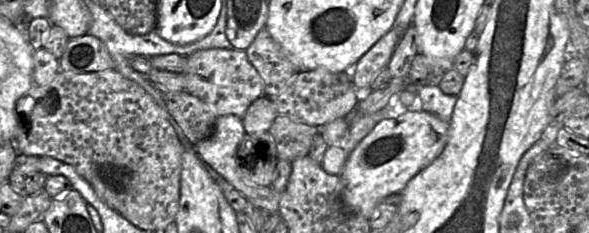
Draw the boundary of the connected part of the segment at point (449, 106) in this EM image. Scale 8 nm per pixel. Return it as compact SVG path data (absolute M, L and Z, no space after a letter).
M409 83L405 90L415 91L419 97L420 110L432 113L442 121L449 123L458 96L447 95L439 86L428 86Z

